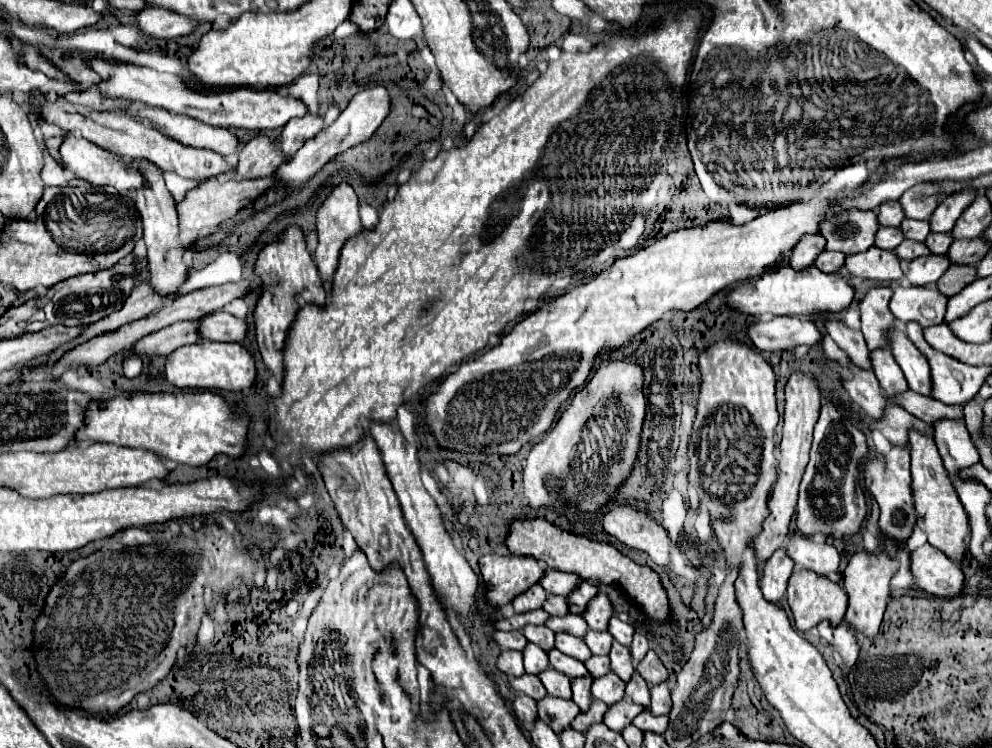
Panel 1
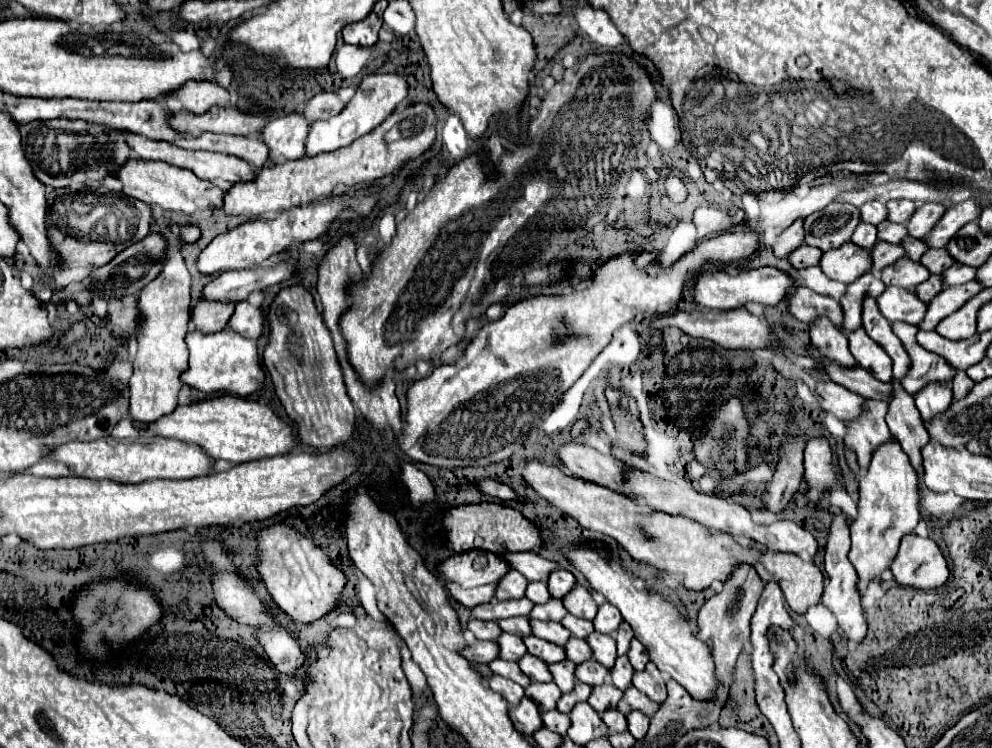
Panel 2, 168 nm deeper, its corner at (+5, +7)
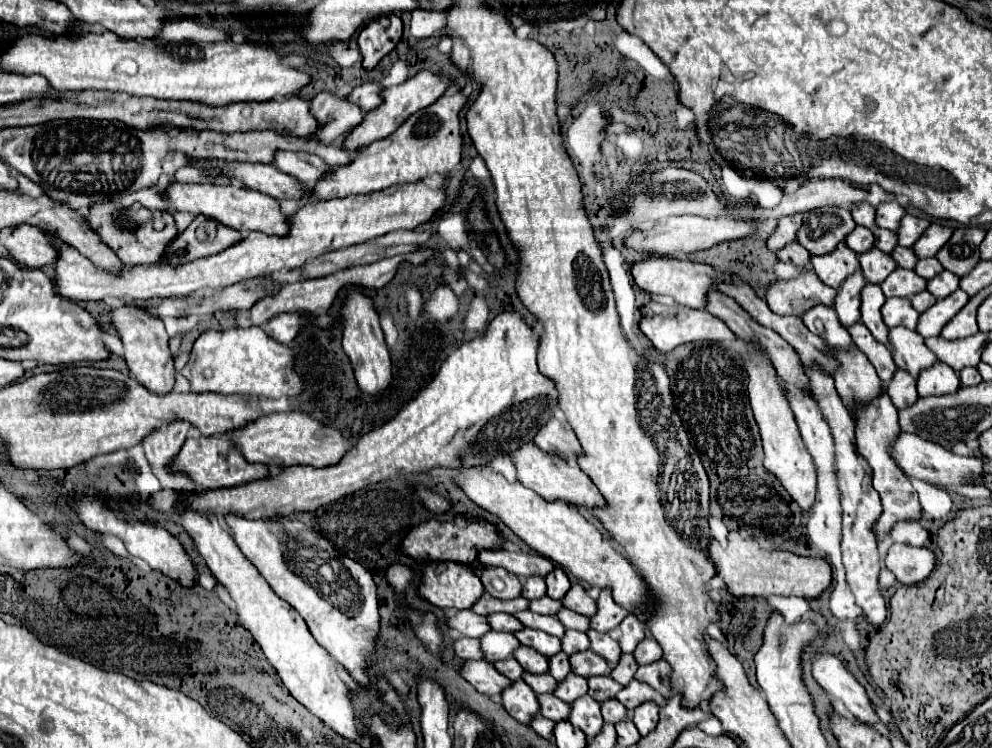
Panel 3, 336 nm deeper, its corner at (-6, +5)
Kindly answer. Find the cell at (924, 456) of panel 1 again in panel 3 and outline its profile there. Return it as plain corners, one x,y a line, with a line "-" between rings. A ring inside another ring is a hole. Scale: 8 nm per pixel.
896,369
892,381
888,383
888,395
892,397
892,401
898,409
910,407
912,403
916,403
916,397
918,397
916,379
912,379
912,375
908,375
908,371

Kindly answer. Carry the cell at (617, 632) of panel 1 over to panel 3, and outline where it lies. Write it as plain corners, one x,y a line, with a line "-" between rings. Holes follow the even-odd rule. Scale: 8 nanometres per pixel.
604,587
600,591
600,597
596,599
596,615
590,617
590,629
596,629
600,633
608,633
610,629
618,627
620,621
628,615
628,609
620,607
614,599
612,599
612,591
608,587

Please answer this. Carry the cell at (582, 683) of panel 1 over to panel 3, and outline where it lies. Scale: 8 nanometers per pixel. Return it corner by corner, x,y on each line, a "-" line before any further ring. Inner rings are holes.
560,651
560,653
556,653
556,655
550,655
550,657
548,657
548,665
550,665
550,675
552,675
556,681
566,679
566,675
570,673
568,655
564,655
564,651

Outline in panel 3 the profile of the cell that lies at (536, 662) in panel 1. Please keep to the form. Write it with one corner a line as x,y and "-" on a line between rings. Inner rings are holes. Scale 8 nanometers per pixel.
488,631
488,635
480,637
480,649
484,651
486,661
494,663
498,659
506,659
512,655
512,651
520,645
520,641
512,633
498,633

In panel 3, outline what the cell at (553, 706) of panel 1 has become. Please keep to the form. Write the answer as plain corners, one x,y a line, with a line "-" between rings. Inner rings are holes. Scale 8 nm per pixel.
524,673
524,681
534,689
536,695
542,695
542,693
554,693
556,689
556,679
552,679
550,673
544,673
544,675
532,675
532,673

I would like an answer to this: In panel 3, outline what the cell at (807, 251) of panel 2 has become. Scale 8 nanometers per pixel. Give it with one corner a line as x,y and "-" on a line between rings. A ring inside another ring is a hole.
788,243
788,247
776,251
776,257
784,263
792,263
798,267
804,267
810,263
810,255
808,251
804,251
804,247
800,247
800,243

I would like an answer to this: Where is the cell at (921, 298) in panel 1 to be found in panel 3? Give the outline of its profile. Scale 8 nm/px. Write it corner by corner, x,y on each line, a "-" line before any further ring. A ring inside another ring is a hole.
892,297
892,299
886,299
886,303
882,305
882,319
888,327
904,325
908,329
914,329
918,323
918,317
920,317
920,313
912,309
908,299

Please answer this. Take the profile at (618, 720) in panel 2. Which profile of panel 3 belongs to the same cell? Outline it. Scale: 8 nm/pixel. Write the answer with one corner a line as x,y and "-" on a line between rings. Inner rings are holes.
606,699
600,707
602,707
602,717
608,723
618,723
618,721
628,719
626,707
620,701
616,701
616,699

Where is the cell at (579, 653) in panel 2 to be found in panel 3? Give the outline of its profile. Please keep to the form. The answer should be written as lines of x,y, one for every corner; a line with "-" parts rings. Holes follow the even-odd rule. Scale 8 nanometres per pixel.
566,631
562,637
562,651
566,655
578,653
578,651
586,651
588,649
588,637
582,631

